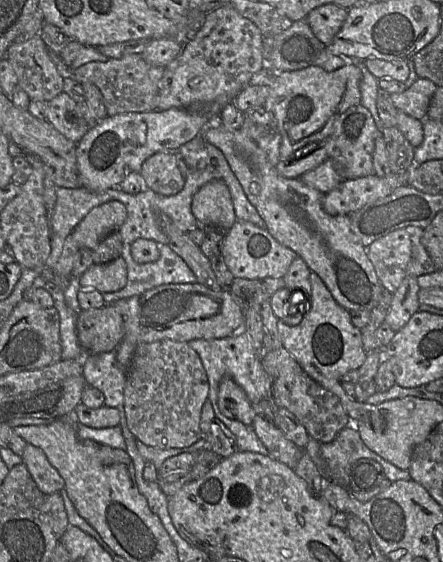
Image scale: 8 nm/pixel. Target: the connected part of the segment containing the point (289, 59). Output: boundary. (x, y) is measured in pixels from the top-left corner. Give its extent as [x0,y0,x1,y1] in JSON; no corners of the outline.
[264,19,347,72]

